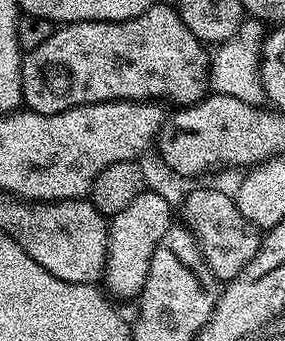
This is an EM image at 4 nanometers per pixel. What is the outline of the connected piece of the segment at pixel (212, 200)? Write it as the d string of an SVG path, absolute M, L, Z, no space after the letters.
M218 188L192 189L182 204L181 223L189 228L190 233L196 238L208 270L212 270L214 279L219 282L234 280L236 274L240 274L240 270L244 270L244 266L248 266L248 262L252 262L252 258L258 253L258 247L262 245L262 236L258 227L248 223L244 214L240 214L240 210L234 204L234 197L229 191L221 192Z

